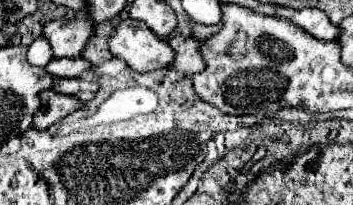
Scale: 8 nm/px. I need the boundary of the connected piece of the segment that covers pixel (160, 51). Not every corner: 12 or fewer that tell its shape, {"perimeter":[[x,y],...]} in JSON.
{"perimeter":[[138,20],[110,36],[110,52],[136,72],[168,68],[174,50]]}

